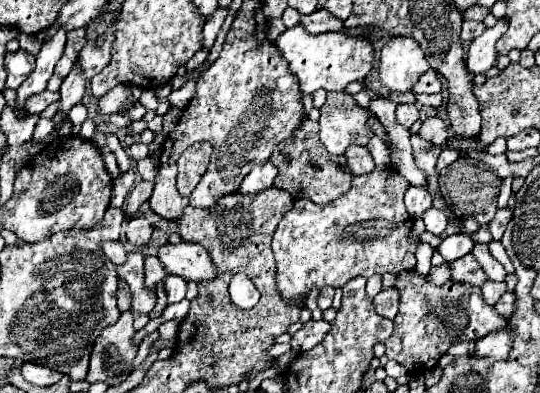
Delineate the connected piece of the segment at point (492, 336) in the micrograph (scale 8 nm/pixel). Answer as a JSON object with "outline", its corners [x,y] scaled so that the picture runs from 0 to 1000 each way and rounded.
{"outline":[[[943,837],[935,842],[913,842],[891,863],[880,868],[880,893],[876,908],[909,908],[909,913],[935,913],[946,888],[946,847]]]}

